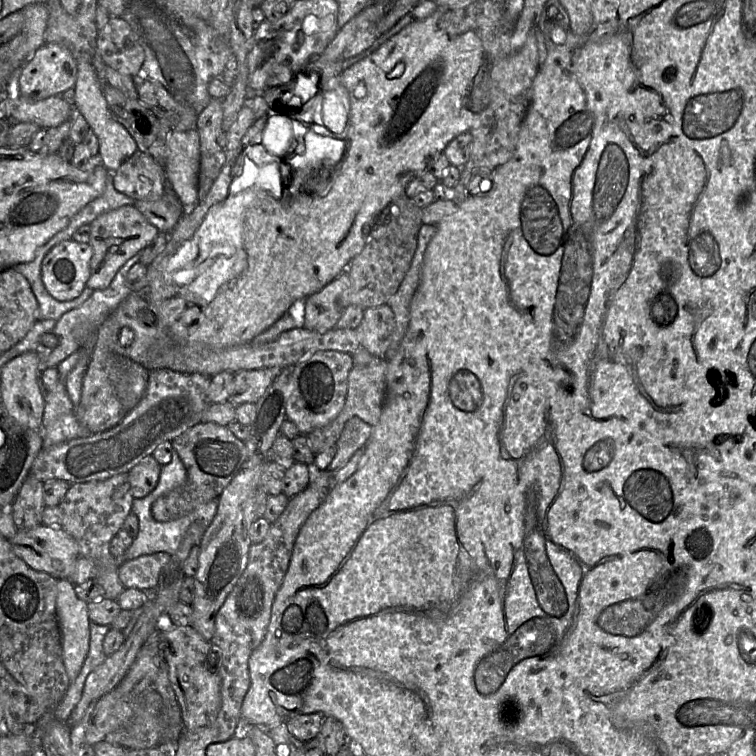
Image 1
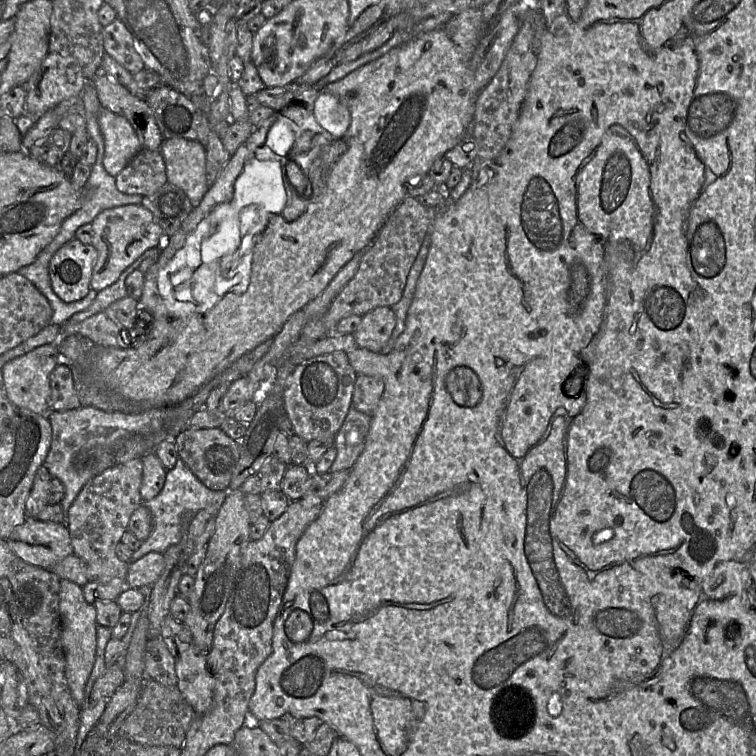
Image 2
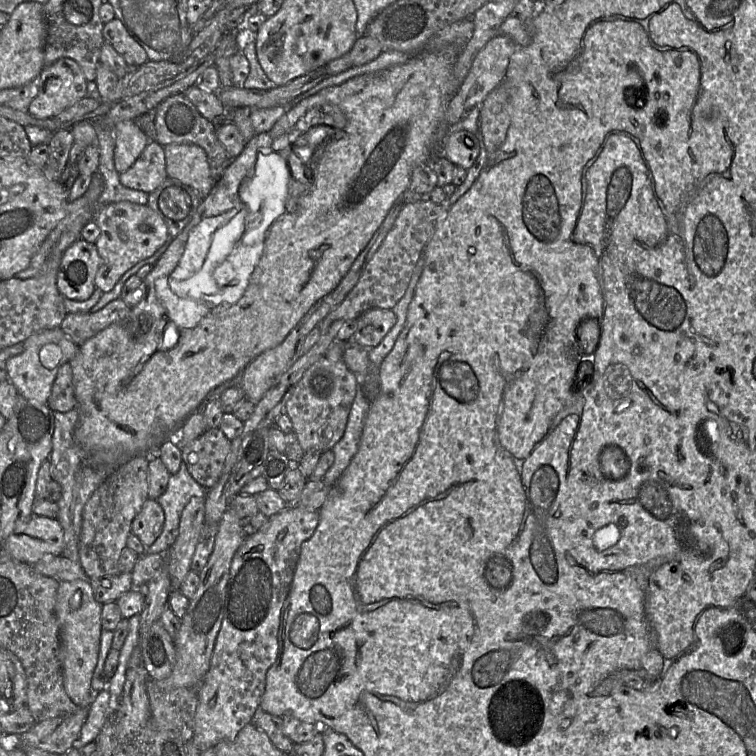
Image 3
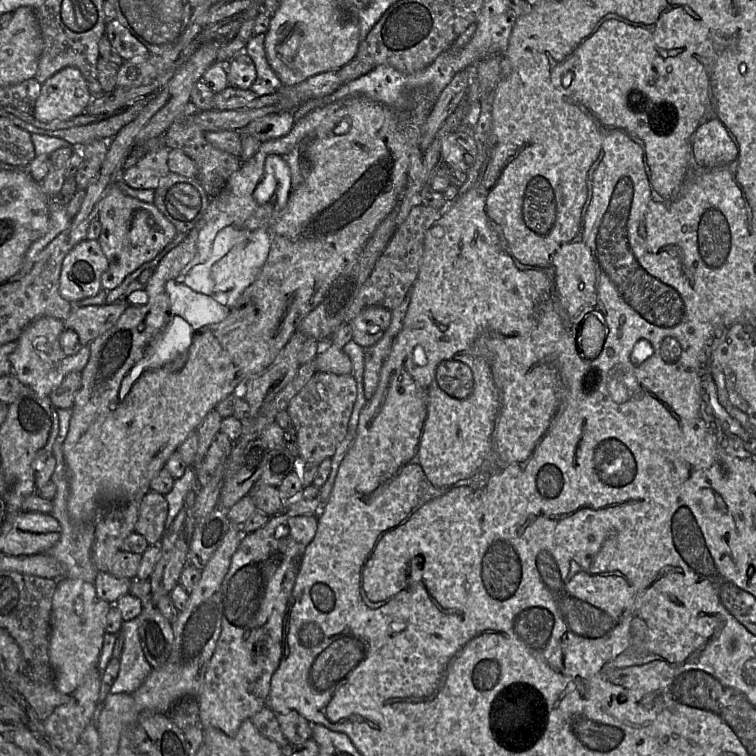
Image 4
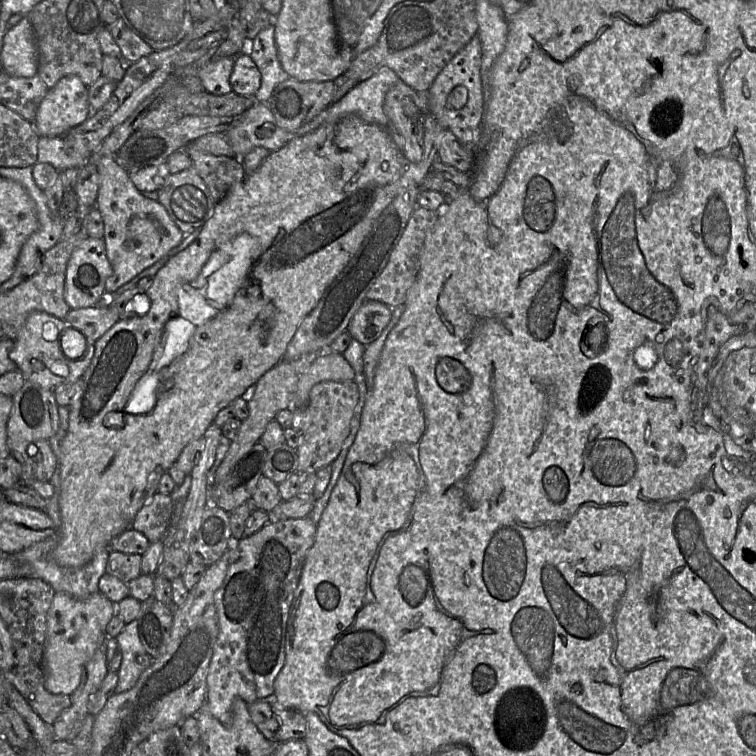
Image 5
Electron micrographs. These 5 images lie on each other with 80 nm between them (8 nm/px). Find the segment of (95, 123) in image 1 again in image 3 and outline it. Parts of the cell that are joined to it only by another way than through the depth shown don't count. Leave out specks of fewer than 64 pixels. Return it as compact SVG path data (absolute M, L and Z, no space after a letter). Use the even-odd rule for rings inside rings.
M124 120L113 126L114 167L121 174L141 155L150 139L133 120Z

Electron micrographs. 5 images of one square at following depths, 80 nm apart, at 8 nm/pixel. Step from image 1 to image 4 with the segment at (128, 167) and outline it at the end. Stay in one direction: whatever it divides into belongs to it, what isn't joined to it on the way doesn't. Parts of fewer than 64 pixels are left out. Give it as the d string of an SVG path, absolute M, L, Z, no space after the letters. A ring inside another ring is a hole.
M163 146L156 151L146 153L136 164L122 172L122 181L133 189L155 190L158 188L163 179L170 173L167 164L169 149L172 148Z

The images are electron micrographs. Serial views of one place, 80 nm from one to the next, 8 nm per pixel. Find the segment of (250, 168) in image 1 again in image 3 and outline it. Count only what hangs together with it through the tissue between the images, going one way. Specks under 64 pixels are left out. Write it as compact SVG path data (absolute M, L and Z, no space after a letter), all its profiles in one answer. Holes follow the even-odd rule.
M278 153L258 154L255 170L252 176L242 182L239 187L239 197L245 207L253 212L245 218L245 226L248 225L243 243L253 245L266 234L272 224L286 212L288 195L288 182L290 170L286 160Z

